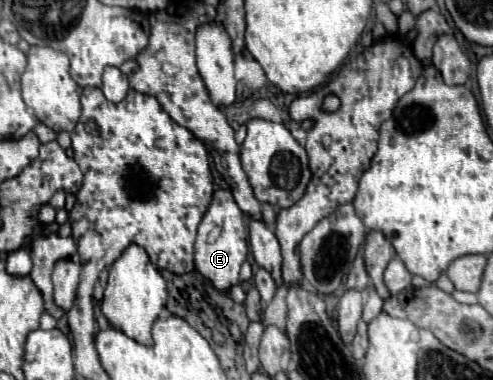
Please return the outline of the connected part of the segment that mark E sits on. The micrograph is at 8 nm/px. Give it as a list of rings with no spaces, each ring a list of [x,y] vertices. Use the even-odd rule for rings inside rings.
[[[215,190],[209,210],[205,212],[197,240],[195,240],[195,268],[201,276],[205,276],[215,290],[229,292],[231,286],[239,284],[239,270],[243,260],[247,258],[247,222],[245,214],[233,200],[233,194],[229,190]],[[215,230],[219,230],[219,236],[215,238]]]

